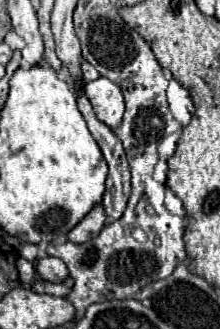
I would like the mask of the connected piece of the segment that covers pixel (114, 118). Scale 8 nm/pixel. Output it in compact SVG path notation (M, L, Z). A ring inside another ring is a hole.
M101 76L85 84L85 94L93 104L95 116L101 122L105 122L111 130L119 128L119 122L123 122L123 114L125 114L125 100L121 88L109 78Z

